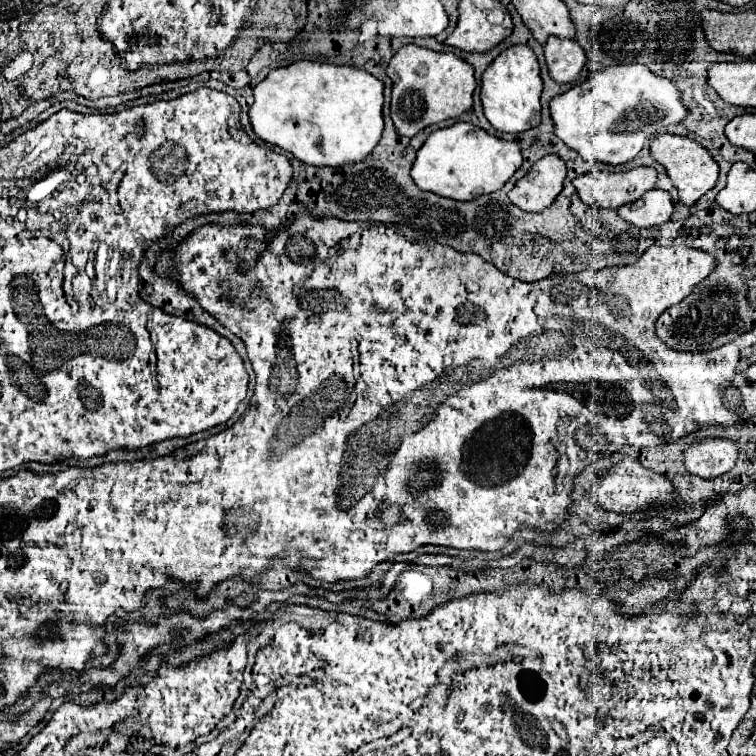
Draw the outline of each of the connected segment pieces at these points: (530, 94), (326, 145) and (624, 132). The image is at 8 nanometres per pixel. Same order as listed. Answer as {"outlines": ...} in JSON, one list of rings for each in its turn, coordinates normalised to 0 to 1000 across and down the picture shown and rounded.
{"outlines":[[[[677,60],[664,67],[640,94],[635,134],[643,157],[661,176],[690,176],[714,160],[714,123],[717,104],[712,78],[696,60]]],[[[392,81],[362,91],[336,115],[331,163],[354,192],[365,192],[405,218],[460,218],[479,213],[500,192],[505,157],[505,107],[474,89]]],[[[812,86],[778,99],[778,104],[728,134],[733,176],[772,213],[823,218],[839,210],[857,181],[907,155],[907,142],[889,107],[865,99],[854,86]]]]}

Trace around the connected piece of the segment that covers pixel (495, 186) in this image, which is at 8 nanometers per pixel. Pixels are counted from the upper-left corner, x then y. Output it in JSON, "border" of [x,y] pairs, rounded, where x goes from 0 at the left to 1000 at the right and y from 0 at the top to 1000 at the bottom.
{"border":[[[606,160],[566,179],[561,192],[550,202],[545,237],[558,253],[569,253],[601,266],[624,266],[640,255],[664,250],[688,218],[690,202],[685,197],[685,189],[656,184],[624,163]]]}

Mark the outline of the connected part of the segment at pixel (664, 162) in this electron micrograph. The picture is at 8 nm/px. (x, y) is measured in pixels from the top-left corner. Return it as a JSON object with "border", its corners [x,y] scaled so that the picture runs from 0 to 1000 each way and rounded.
{"border":[[[870,176],[860,187],[860,205],[881,224],[881,229],[889,237],[892,247],[897,250],[899,266],[905,271],[918,271],[934,253],[939,253],[947,245],[950,216],[939,208],[939,202],[926,189],[921,189],[910,181]]]}

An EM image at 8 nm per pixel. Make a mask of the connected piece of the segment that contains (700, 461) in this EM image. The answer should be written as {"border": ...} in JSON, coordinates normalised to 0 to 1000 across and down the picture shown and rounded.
{"border":[[[929,581],[905,597],[905,612],[923,631],[950,631],[966,623],[976,604],[976,589],[966,581]]]}

